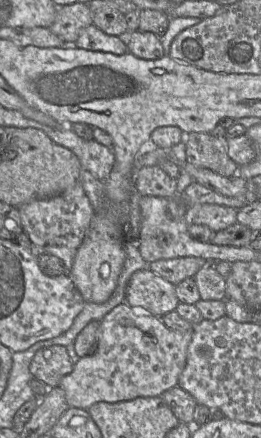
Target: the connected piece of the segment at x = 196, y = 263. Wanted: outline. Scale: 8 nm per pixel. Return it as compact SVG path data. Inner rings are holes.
M179 257L151 262L148 264L148 269L176 285L187 278L194 278L207 264L209 262L200 257Z

